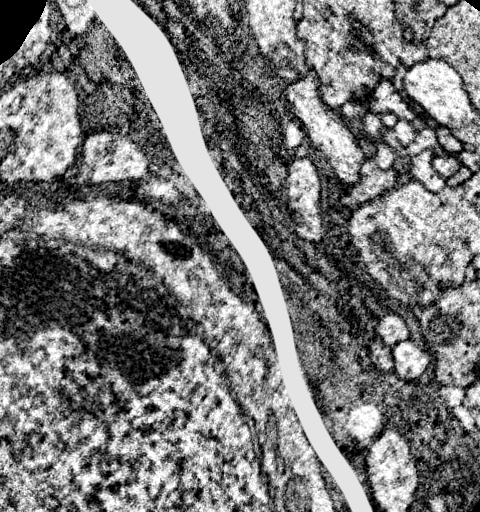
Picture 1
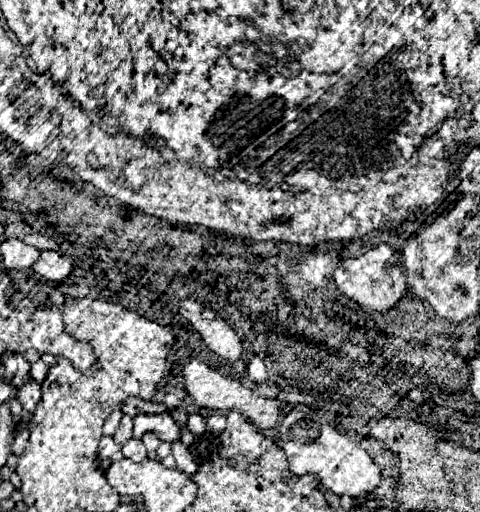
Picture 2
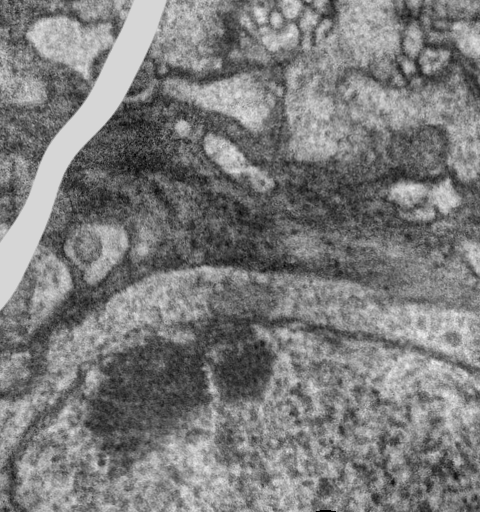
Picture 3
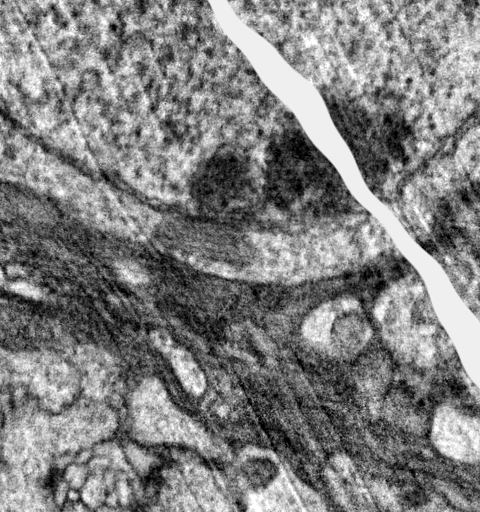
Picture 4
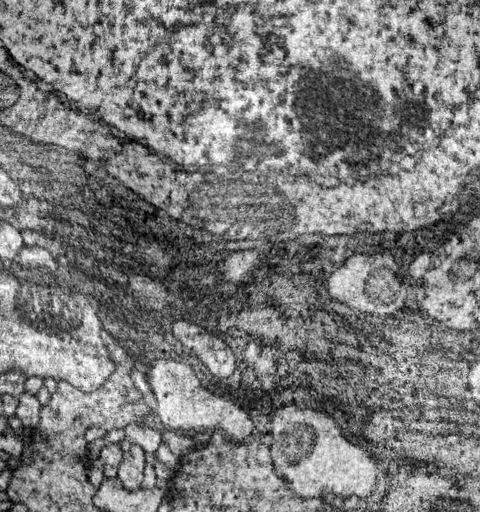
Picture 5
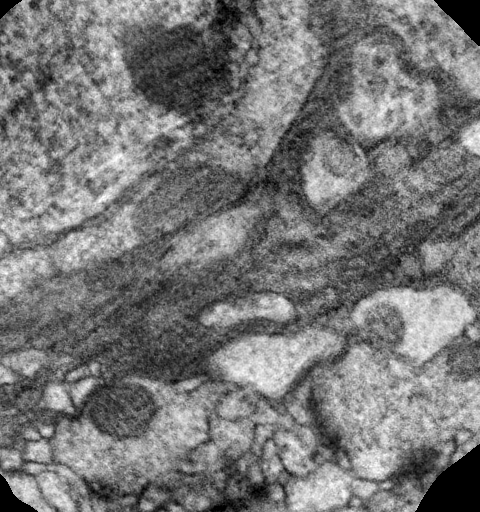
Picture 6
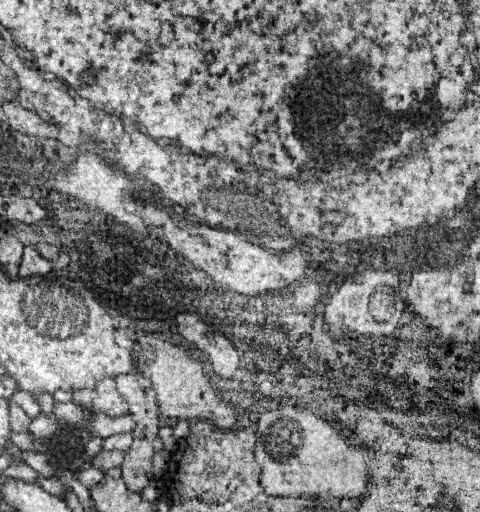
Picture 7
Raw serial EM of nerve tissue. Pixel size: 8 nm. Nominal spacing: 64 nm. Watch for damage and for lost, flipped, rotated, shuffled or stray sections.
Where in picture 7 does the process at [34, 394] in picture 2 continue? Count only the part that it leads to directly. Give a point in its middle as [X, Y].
[43, 427]

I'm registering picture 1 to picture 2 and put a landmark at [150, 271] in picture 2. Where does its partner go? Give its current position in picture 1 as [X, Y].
[320, 278]

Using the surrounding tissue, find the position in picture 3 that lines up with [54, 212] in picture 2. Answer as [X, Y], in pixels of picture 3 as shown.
[410, 252]

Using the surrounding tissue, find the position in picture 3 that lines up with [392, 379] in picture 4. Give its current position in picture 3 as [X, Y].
[10, 195]

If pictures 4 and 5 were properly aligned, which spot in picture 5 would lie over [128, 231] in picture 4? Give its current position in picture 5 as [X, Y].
[157, 201]

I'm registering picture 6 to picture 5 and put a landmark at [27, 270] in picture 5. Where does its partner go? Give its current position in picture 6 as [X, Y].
[88, 402]

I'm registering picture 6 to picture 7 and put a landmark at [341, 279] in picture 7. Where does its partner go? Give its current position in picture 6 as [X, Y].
[299, 177]

